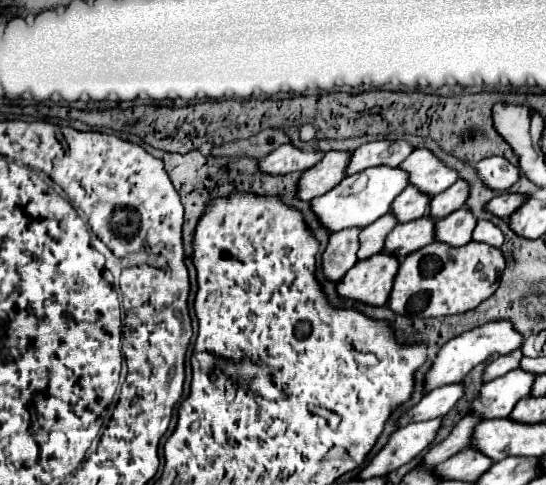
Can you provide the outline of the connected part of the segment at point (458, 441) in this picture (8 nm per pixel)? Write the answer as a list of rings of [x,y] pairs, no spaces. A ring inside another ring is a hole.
[[[466,414],[450,432],[450,436],[446,440],[442,440],[440,444],[436,444],[432,450],[428,450],[428,454],[424,456],[424,464],[426,466],[438,466],[442,464],[446,458],[454,456],[456,452],[464,450],[470,446],[472,438],[474,438],[474,426],[482,422],[482,418],[476,418],[476,414]]]

